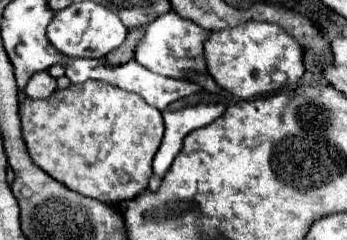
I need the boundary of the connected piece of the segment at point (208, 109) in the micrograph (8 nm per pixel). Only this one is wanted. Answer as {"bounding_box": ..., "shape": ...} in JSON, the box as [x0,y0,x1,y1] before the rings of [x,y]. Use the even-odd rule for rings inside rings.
{"bounding_box":[153,103,225,177],"shape":[[[203,103],[183,107],[177,111],[164,111],[165,137],[163,137],[163,143],[161,143],[161,147],[155,155],[155,161],[153,161],[153,173],[163,177],[167,173],[167,169],[171,167],[173,159],[177,157],[177,153],[181,151],[185,135],[197,127],[209,125],[223,111],[225,111],[223,103],[217,103],[217,105]]]}

